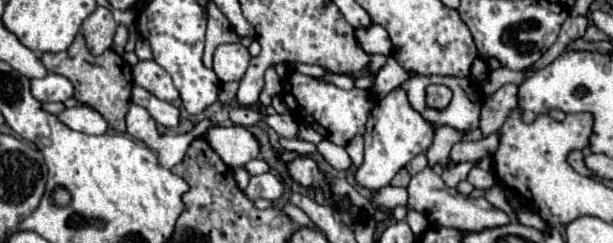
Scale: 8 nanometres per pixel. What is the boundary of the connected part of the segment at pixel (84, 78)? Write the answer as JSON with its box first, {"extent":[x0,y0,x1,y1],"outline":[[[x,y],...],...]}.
{"extent":[41,33,133,133],"outline":[[[79,33],[73,41],[73,45],[67,51],[61,53],[43,53],[41,61],[47,67],[47,71],[51,73],[59,73],[63,77],[67,77],[73,87],[75,87],[75,99],[79,99],[81,103],[93,107],[95,111],[99,111],[109,125],[119,131],[125,133],[125,115],[129,109],[129,99],[131,99],[131,87],[133,87],[133,79],[131,79],[131,67],[127,61],[123,61],[121,55],[117,55],[113,49],[105,51],[101,57],[105,57],[105,65],[99,63],[90,63],[85,61],[85,57],[89,57],[89,51],[85,47],[85,39]]]}

